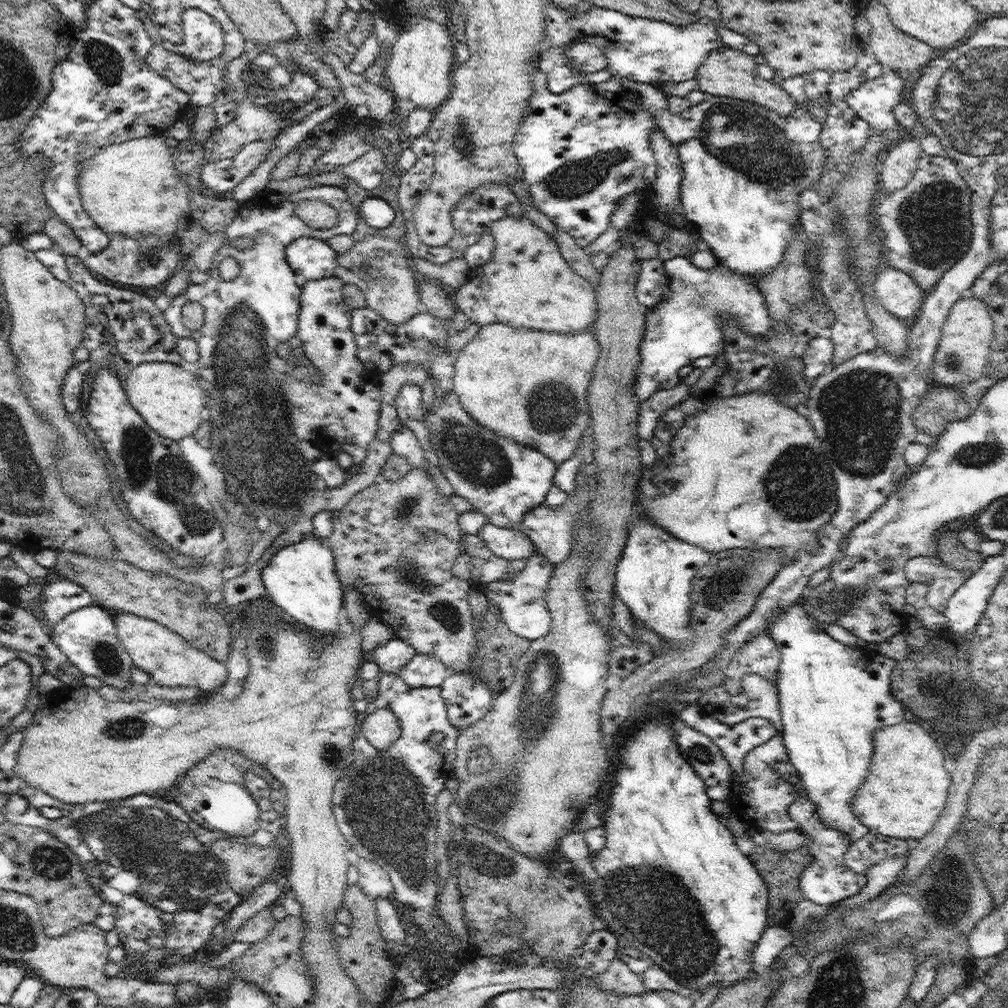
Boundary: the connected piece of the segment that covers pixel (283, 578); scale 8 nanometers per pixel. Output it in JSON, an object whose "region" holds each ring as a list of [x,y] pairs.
{"region":[[[313,535],[283,546],[262,569],[261,579],[276,608],[295,623],[322,635],[339,632],[338,611],[344,606],[344,585],[337,575],[333,552],[326,539]]]}

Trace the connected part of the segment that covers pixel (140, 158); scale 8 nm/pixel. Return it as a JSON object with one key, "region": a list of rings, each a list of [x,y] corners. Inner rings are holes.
{"region":[[[150,135],[109,144],[98,149],[95,155],[89,156],[88,160],[83,162],[78,181],[82,207],[102,232],[124,234],[128,238],[158,236],[162,240],[172,240],[179,244],[173,237],[176,236],[180,219],[192,217],[191,200],[188,196],[189,188],[186,182],[179,180],[170,147],[164,140],[163,136]]]}

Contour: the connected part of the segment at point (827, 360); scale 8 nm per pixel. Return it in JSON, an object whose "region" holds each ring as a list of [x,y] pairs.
{"region":[[[815,337],[800,356],[805,378],[816,378],[834,366],[833,342],[830,338]]]}

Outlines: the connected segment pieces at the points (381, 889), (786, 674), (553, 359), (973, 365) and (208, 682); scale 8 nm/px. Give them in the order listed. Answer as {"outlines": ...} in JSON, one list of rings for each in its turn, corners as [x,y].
{"outlines":[[[[361,858],[356,866],[359,870],[358,884],[375,903],[379,898],[391,898],[394,891],[392,881],[379,864],[367,858]]],[[[798,602],[775,616],[767,633],[780,651],[776,686],[783,724],[781,733],[788,762],[793,764],[801,778],[799,788],[817,806],[816,816],[824,822],[824,826],[841,830],[851,842],[858,840],[869,828],[852,813],[851,800],[868,774],[874,754],[874,731],[907,719],[905,707],[890,694],[890,676],[897,661],[880,654],[866,654],[862,648],[853,650],[837,641]]],[[[500,322],[481,325],[476,336],[458,352],[451,392],[481,425],[494,430],[497,435],[543,452],[555,463],[562,463],[579,448],[584,437],[582,432],[590,426],[587,394],[601,353],[594,332],[592,328],[580,334],[558,334],[522,326],[512,328]]],[[[972,296],[960,298],[949,310],[946,322],[942,325],[942,336],[934,355],[933,384],[957,387],[956,384],[968,378],[970,382],[979,379],[984,373],[994,336],[994,321],[987,309],[987,304]]],[[[113,613],[117,637],[131,656],[133,664],[151,677],[151,682],[158,686],[197,687],[206,695],[219,692],[228,680],[228,671],[224,662],[214,660],[212,656],[186,644],[176,632],[169,630],[155,620],[150,620],[132,613]]]]}

